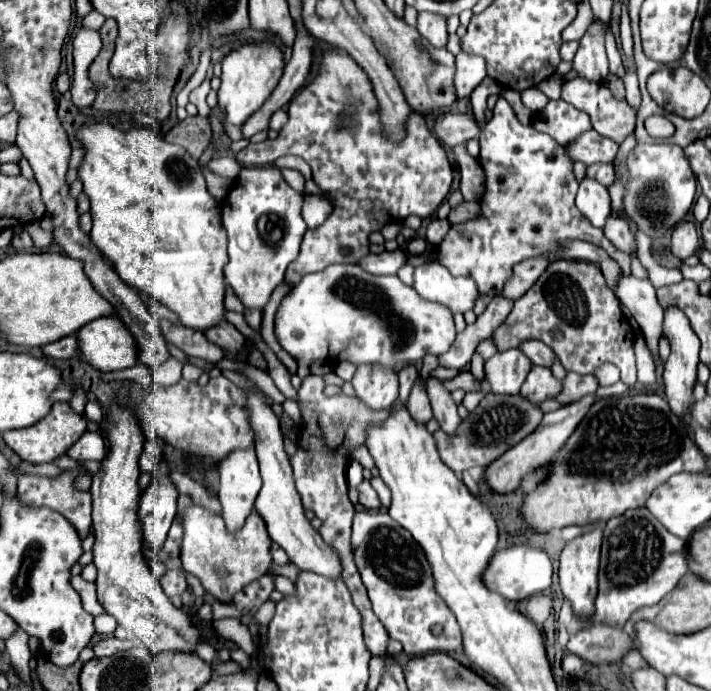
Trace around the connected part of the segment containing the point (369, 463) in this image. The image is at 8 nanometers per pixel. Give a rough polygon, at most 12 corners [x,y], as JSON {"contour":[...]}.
{"contour":[[365,446],[357,448],[352,459],[364,468],[375,467],[374,459]]}

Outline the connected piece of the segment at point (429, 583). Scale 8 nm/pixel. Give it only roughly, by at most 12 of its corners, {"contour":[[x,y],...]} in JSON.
{"contour":[[357,512],[351,546],[373,612],[407,656],[461,646],[419,544]]}

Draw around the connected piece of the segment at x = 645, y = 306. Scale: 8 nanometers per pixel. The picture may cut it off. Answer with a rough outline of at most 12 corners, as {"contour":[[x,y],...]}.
{"contour":[[619,274],[615,296],[657,352],[663,308],[649,280]]}

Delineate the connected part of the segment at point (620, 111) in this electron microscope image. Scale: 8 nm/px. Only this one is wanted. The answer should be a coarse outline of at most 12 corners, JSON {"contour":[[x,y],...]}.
{"contour":[[603,82],[563,84],[561,100],[587,112],[617,144],[635,130],[635,110]]}

